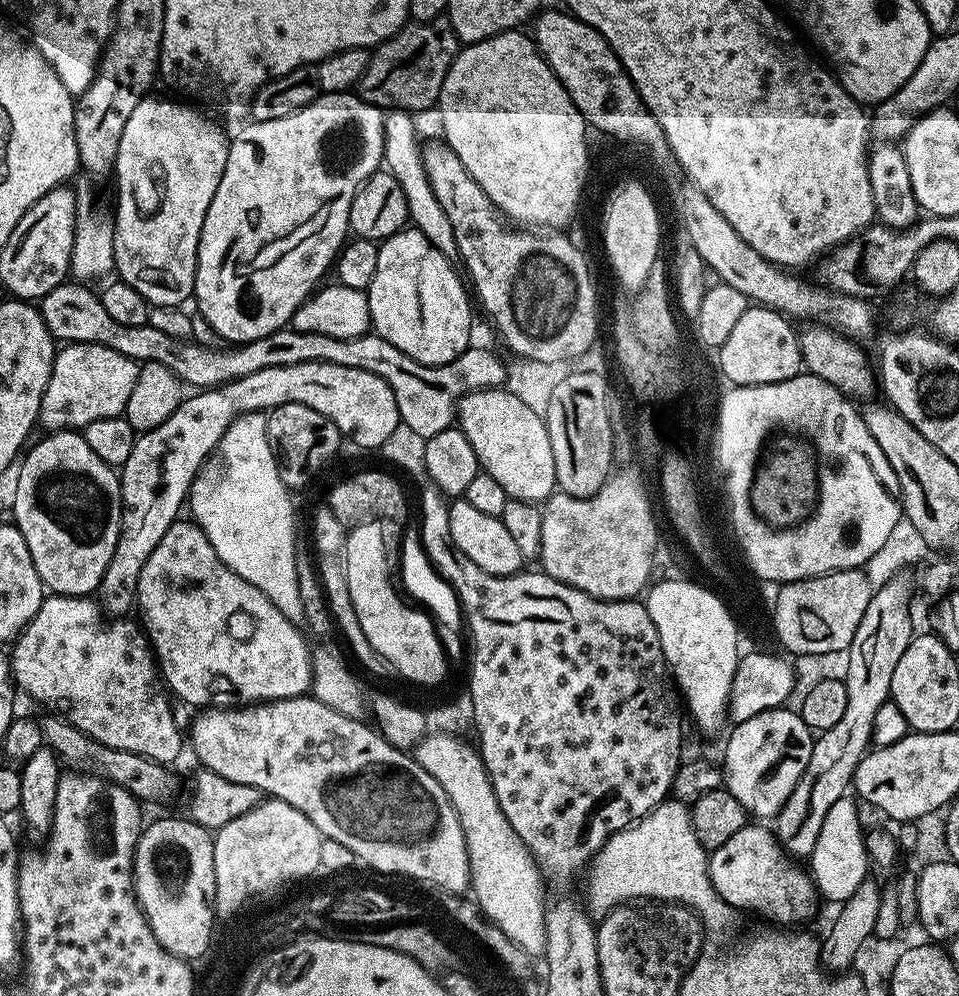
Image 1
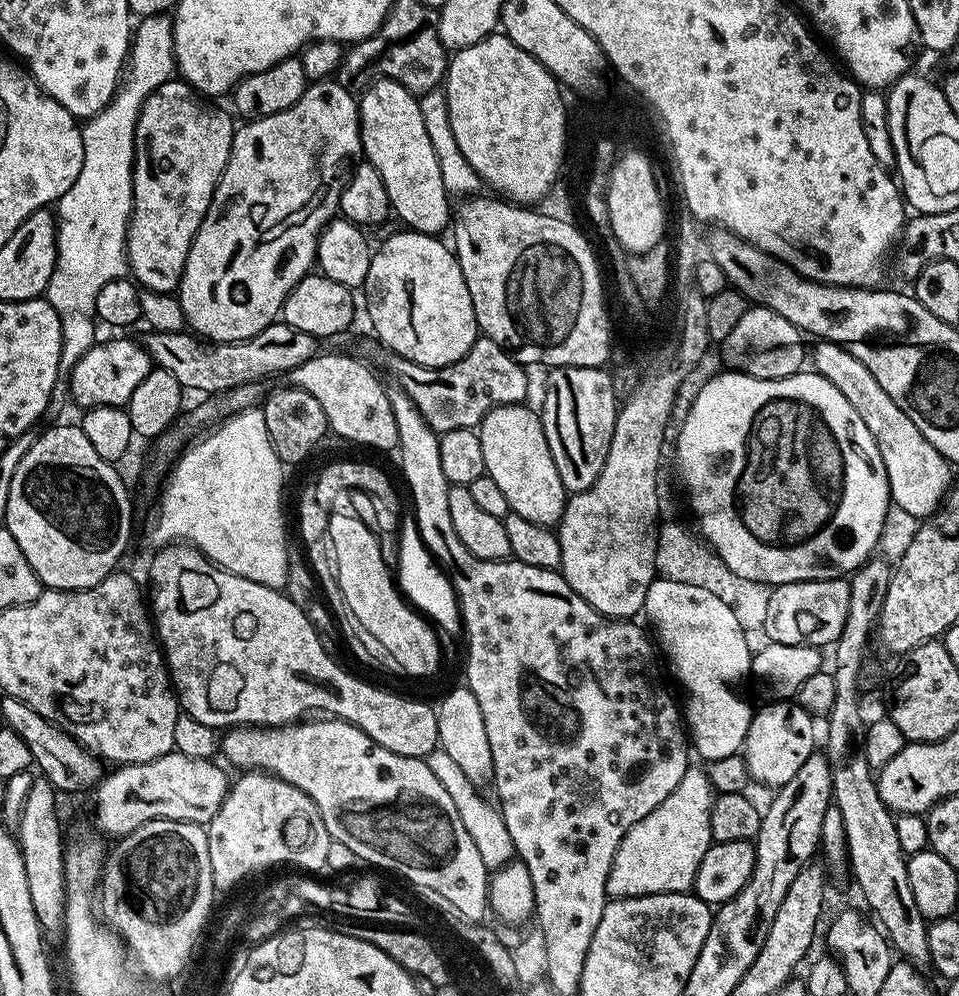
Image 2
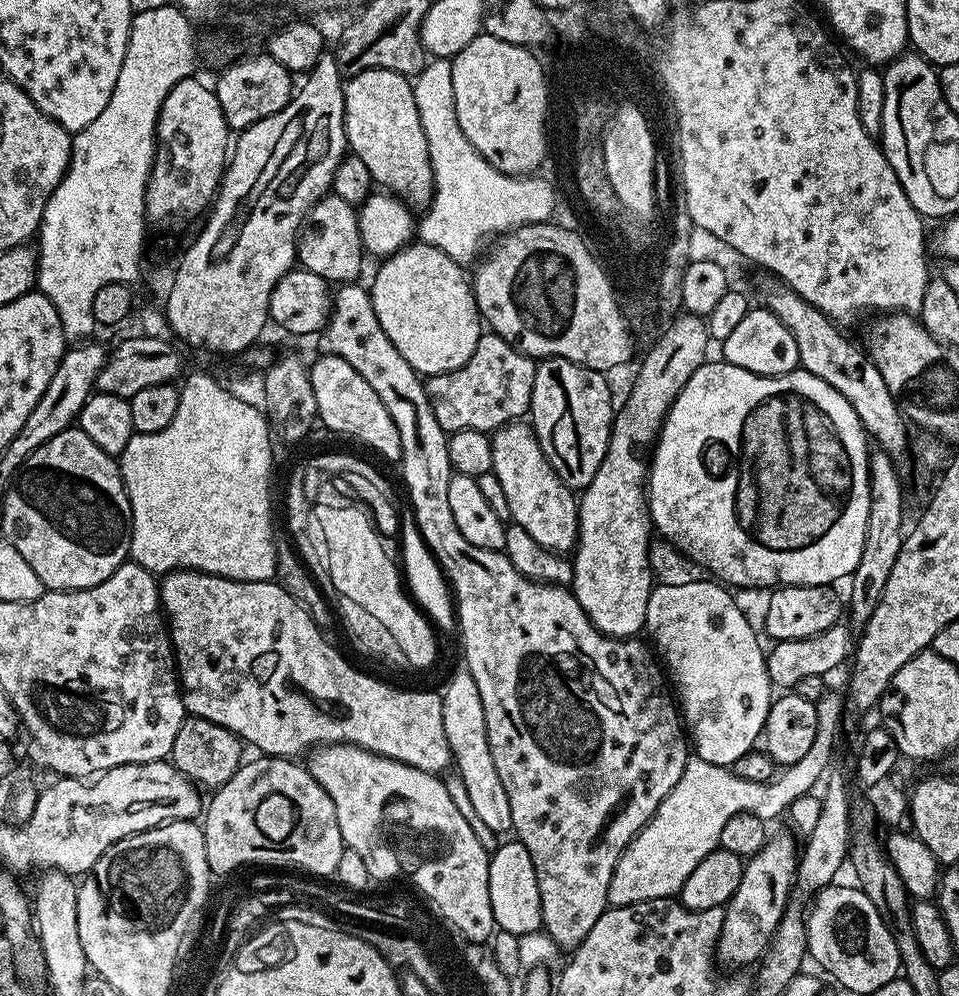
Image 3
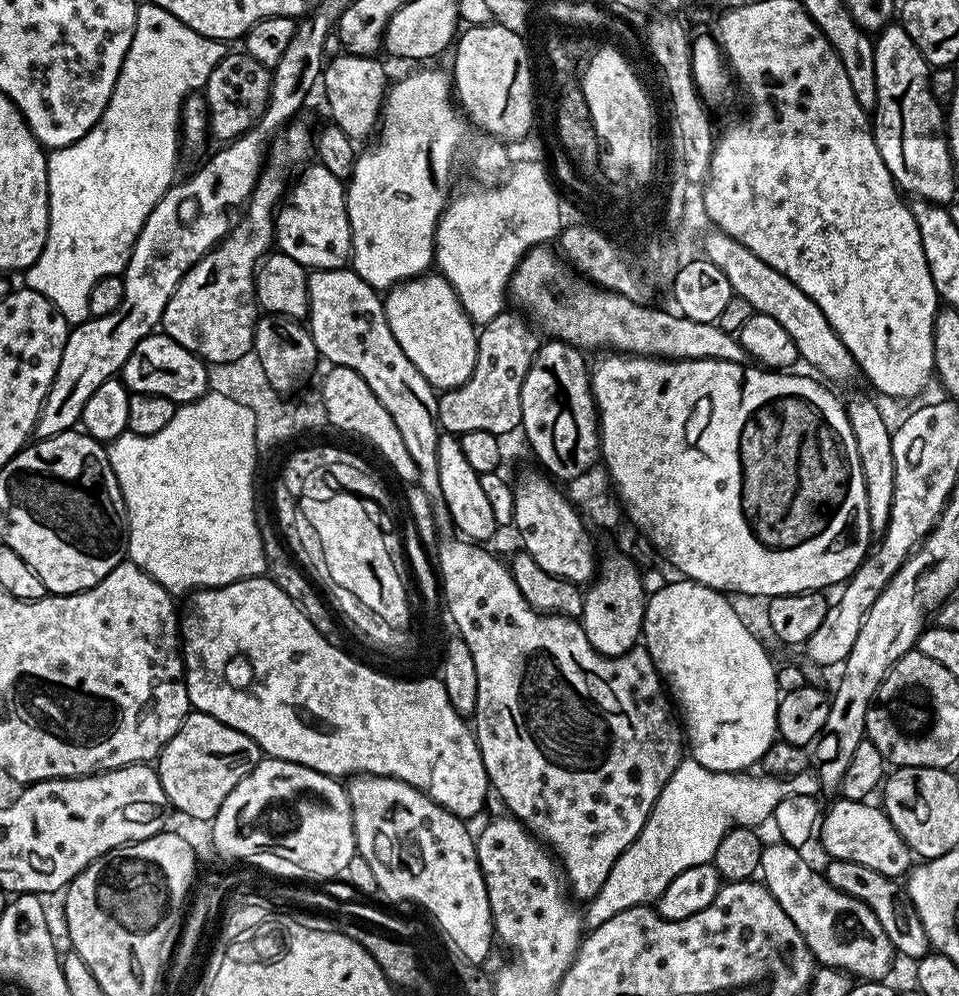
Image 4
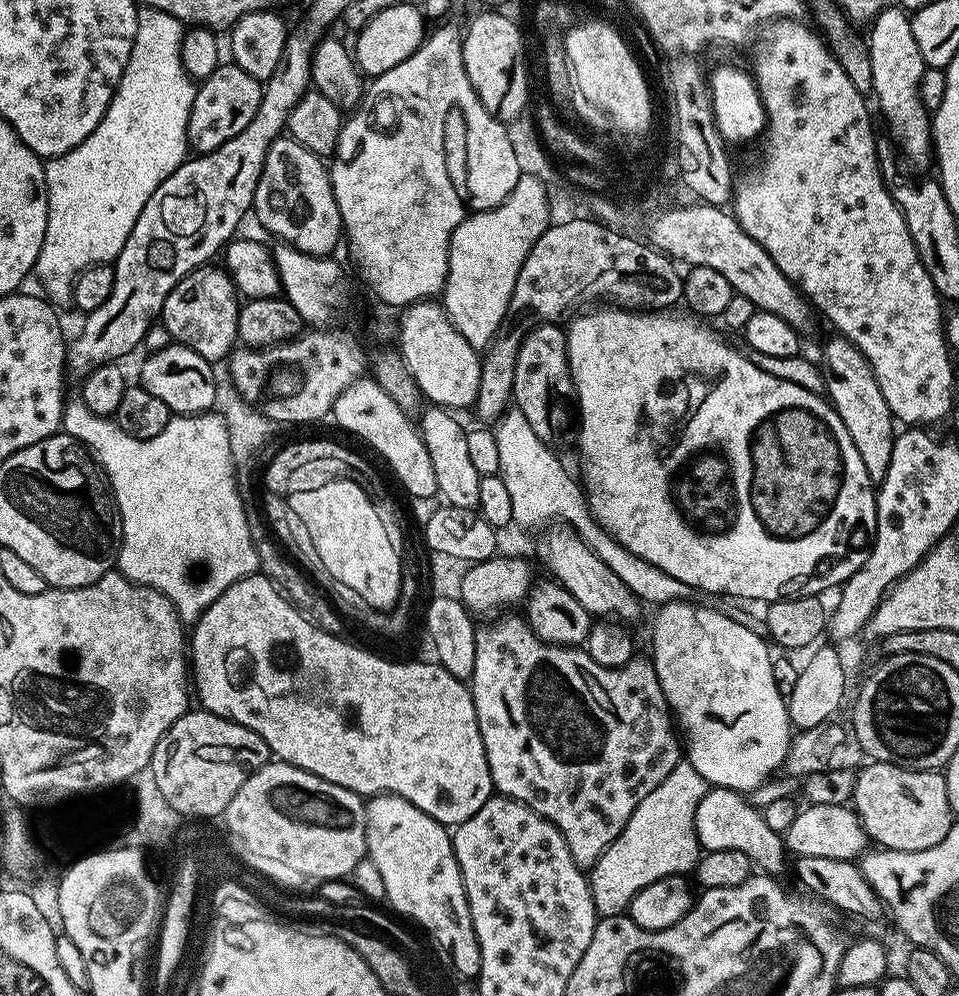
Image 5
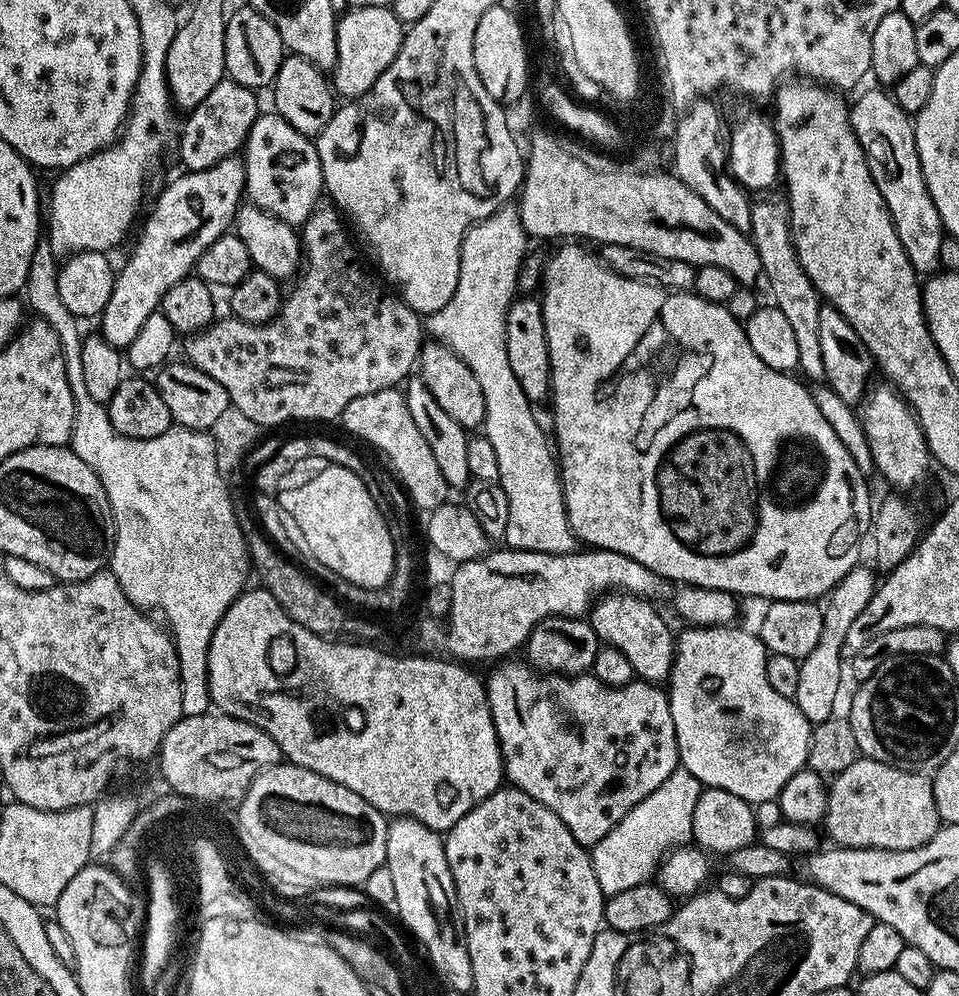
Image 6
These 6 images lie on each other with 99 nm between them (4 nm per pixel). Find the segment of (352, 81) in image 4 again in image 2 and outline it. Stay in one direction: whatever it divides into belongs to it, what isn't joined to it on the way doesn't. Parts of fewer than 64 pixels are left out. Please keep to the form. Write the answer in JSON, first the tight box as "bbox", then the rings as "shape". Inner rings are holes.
{"bbox":[358,78,454,237],"shape":[[[377,78],[363,89],[358,107],[362,156],[367,163],[374,166],[374,170],[378,170],[378,174],[382,174],[382,186],[386,186],[389,209],[404,223],[401,225],[405,229],[439,237],[440,231],[449,227],[454,208],[451,203],[448,205],[450,193],[442,182],[442,170],[438,167],[438,157],[434,154],[430,134],[426,134],[426,122],[422,122],[419,99],[410,90],[406,90],[406,86],[393,80]]]}

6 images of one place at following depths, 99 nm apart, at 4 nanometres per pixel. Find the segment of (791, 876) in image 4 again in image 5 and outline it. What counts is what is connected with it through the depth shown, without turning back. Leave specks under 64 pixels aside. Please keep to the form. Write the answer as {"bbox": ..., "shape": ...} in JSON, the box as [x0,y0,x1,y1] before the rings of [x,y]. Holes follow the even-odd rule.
{"bbox":[695,786,788,878],"shape":[[[714,786],[703,796],[695,811],[695,834],[703,851],[739,850],[750,857],[765,875],[777,878],[786,870],[788,851],[784,847],[783,835],[770,828],[761,809],[732,788]]]}

